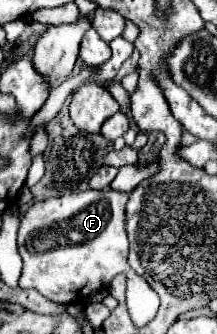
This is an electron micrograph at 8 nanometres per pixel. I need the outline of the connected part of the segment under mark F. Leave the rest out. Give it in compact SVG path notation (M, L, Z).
M84 190L64 194L60 198L48 198L34 202L26 214L20 216L18 252L24 260L20 288L34 288L56 304L82 302L92 292L108 288L114 276L128 274L128 236L126 236L126 202L128 192L118 190Z

